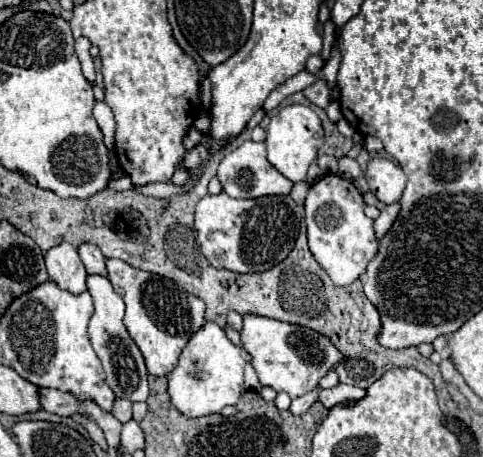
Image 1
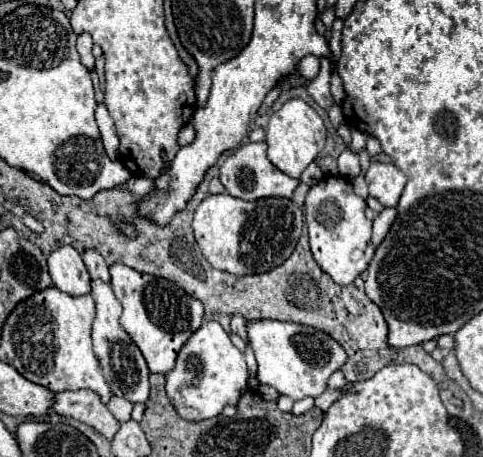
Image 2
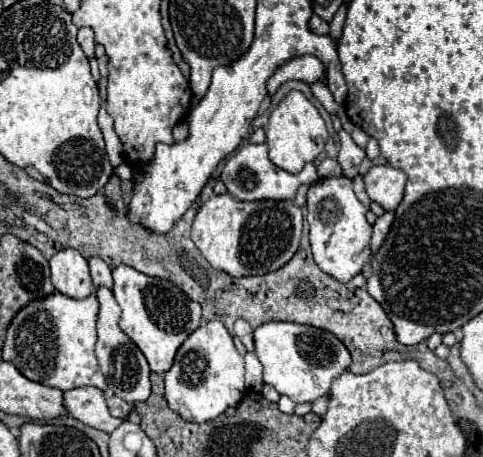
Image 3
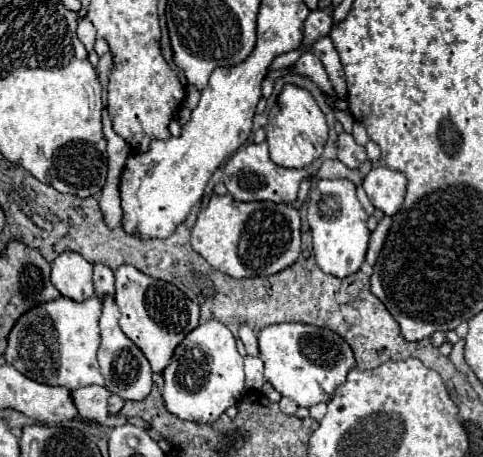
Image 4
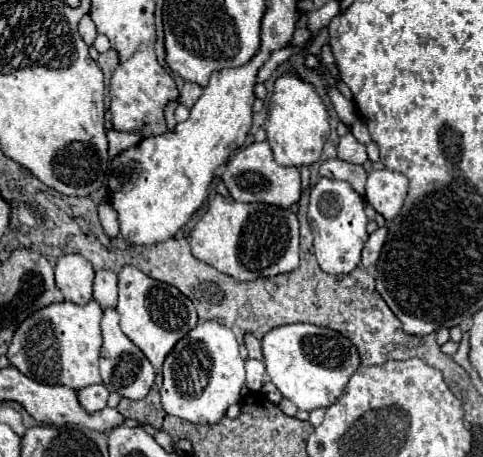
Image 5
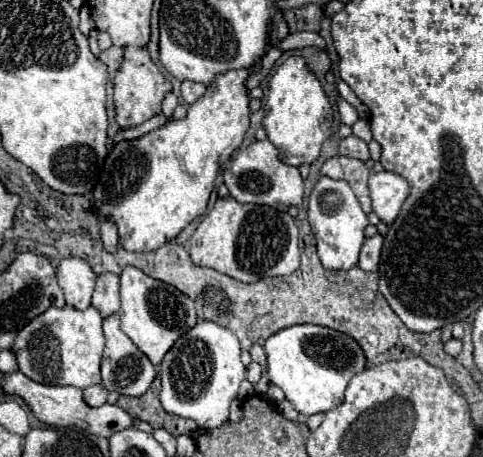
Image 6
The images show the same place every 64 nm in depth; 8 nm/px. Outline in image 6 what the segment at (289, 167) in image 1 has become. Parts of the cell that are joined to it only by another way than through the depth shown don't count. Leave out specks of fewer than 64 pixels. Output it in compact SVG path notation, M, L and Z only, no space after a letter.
M288 58L284 64L278 66L278 70L270 76L270 94L266 98L264 106L264 128L268 134L268 140L278 148L280 160L290 166L300 164L312 164L320 156L322 142L332 134L332 106L316 80L316 76L306 68L304 58Z

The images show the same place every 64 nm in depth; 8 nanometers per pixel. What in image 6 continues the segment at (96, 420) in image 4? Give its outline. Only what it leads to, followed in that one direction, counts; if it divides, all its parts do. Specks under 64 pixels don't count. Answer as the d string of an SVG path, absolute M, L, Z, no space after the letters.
M94 384L94 386L84 388L84 402L92 408L106 404L106 396L108 396L108 390L102 384Z

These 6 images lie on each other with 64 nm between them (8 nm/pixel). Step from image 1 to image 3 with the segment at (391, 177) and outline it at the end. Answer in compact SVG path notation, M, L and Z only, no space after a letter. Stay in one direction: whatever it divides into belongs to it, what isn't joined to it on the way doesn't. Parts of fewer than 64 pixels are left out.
M376 164L364 176L370 200L378 202L384 210L396 210L396 206L402 200L406 180L406 174L402 170L392 168L390 164Z

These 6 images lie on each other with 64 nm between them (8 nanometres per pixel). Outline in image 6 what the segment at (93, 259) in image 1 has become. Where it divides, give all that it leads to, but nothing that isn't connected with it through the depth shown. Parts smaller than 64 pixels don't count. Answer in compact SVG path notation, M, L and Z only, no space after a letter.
M100 274L96 278L92 306L98 308L98 312L102 316L110 316L110 314L118 312L120 294L118 294L118 276L116 274Z

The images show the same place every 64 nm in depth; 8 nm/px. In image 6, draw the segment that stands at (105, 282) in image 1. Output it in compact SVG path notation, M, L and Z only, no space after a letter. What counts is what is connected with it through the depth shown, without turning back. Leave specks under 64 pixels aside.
M110 314L104 320L102 328L104 328L104 338L106 338L106 346L104 346L104 354L102 354L102 384L108 390L116 390L118 394L142 396L150 388L152 380L156 378L156 370L154 370L152 362L120 330L120 318L118 318L118 314Z

